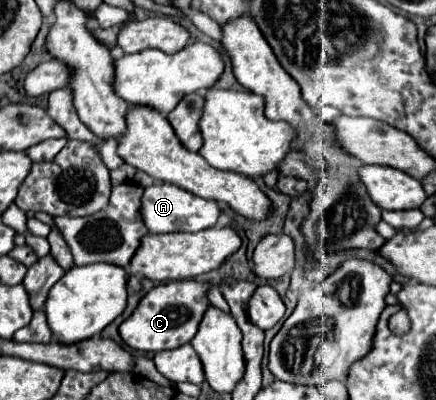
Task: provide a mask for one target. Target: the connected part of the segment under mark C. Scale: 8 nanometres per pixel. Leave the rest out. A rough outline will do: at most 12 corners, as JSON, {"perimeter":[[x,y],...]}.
{"perimeter":[[209,283],[153,287],[119,325],[137,351],[189,343]]}

